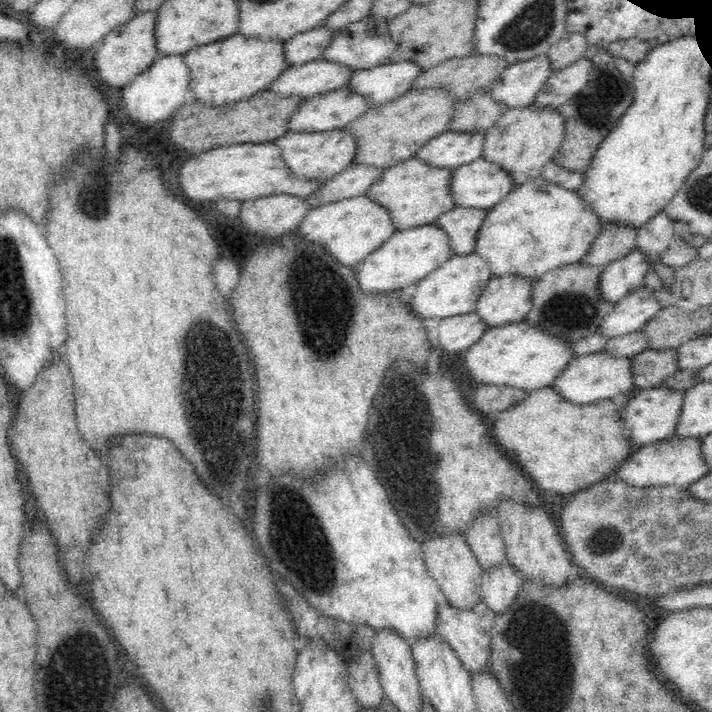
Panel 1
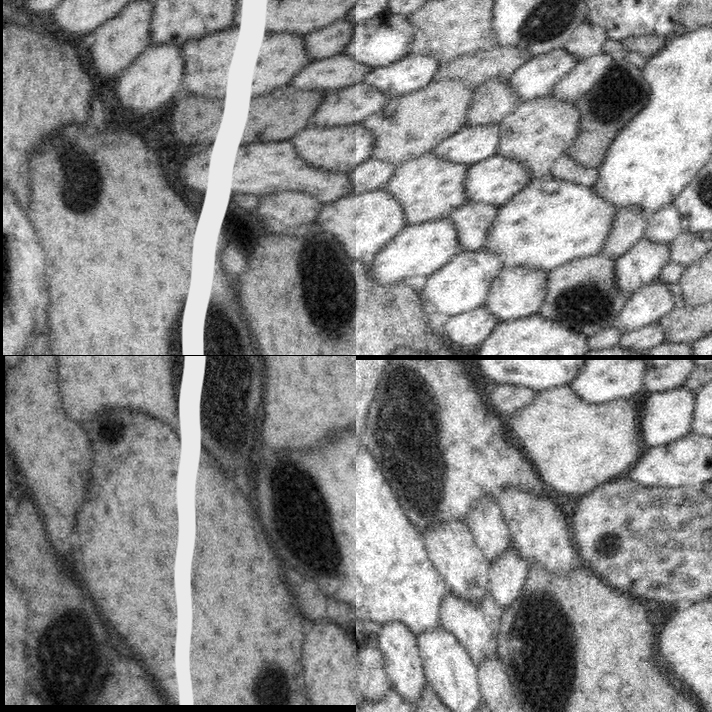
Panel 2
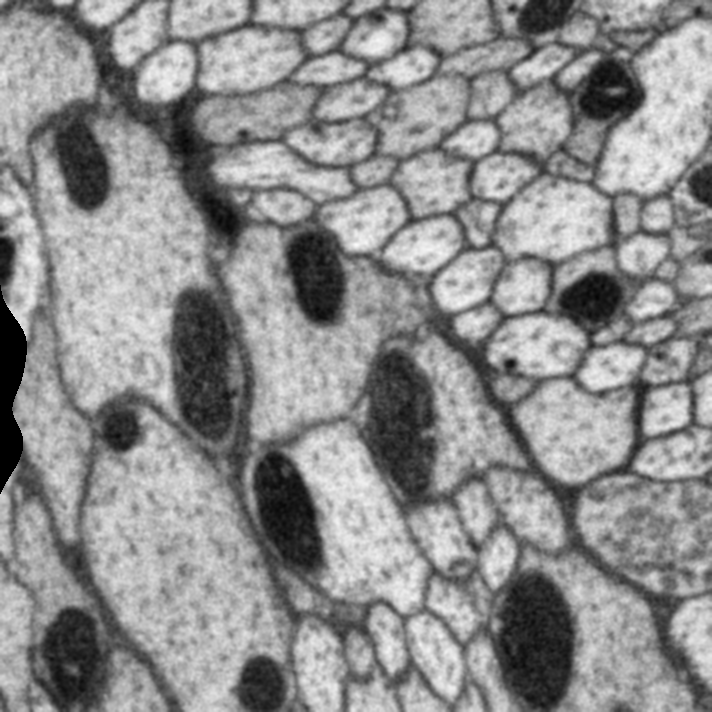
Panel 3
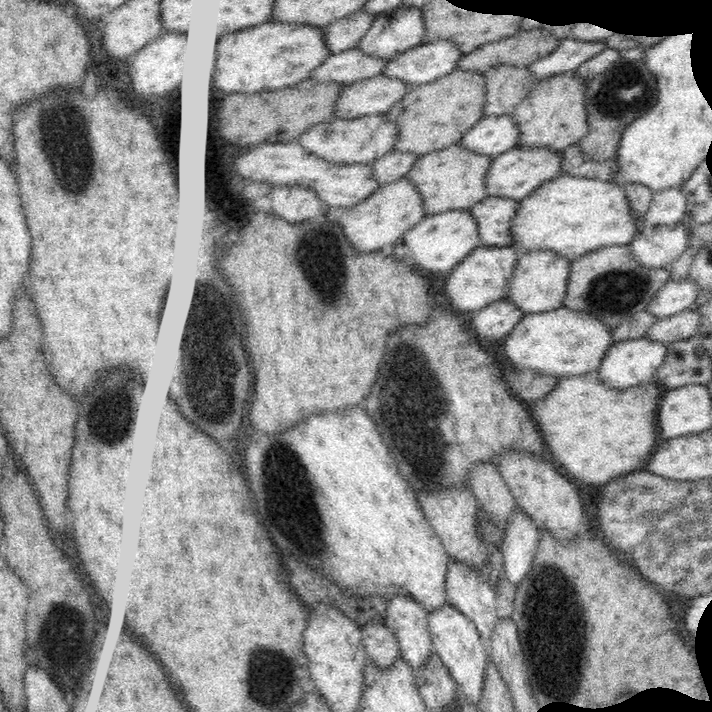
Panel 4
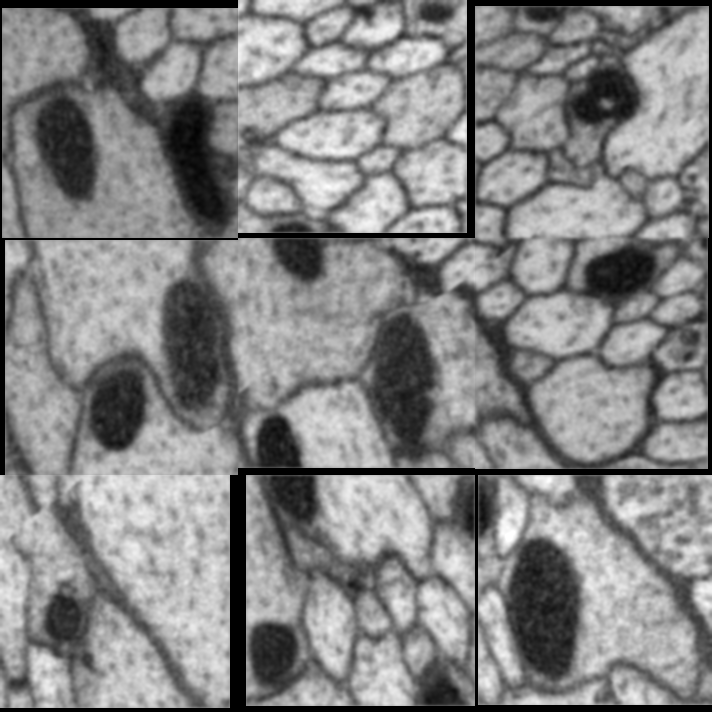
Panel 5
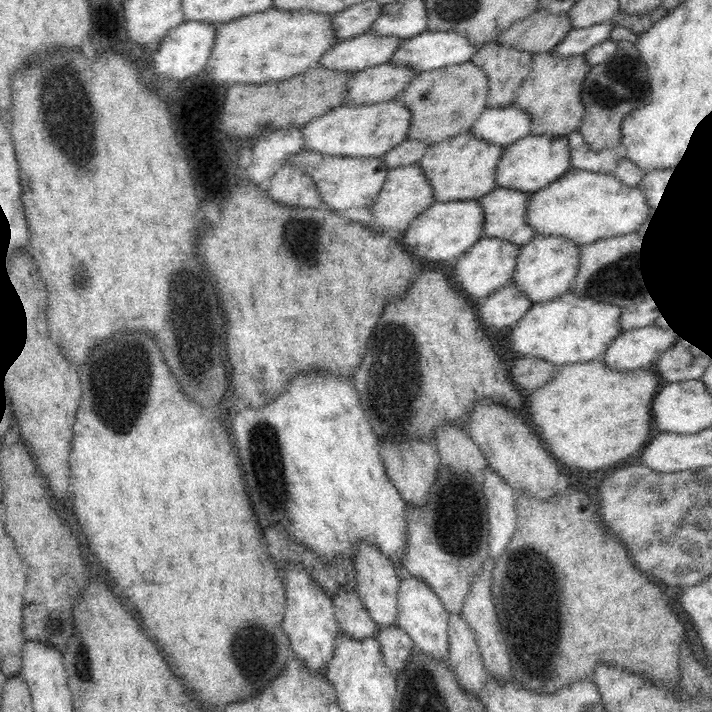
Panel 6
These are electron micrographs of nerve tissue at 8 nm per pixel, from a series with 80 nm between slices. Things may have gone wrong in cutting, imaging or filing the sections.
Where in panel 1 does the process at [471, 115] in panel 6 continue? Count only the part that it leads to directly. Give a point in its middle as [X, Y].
[391, 133]

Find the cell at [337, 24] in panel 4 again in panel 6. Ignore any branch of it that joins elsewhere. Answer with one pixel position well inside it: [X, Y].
[347, 25]

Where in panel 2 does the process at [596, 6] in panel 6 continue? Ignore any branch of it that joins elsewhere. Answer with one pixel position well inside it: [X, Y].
[588, 40]

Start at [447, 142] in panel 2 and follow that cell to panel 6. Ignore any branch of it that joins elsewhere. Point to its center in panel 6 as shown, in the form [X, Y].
[501, 126]

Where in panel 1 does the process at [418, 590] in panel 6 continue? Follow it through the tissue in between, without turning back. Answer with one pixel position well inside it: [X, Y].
[446, 685]

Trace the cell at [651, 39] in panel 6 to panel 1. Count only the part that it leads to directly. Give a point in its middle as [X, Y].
[639, 167]

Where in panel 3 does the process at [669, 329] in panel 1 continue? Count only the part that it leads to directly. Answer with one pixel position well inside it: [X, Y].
[696, 318]

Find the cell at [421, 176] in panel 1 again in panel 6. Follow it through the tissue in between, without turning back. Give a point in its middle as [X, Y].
[460, 169]

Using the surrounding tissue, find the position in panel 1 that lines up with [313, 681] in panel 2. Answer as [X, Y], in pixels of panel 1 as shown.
[304, 688]

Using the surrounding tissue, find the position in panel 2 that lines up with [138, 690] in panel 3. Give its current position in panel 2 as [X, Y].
[133, 682]

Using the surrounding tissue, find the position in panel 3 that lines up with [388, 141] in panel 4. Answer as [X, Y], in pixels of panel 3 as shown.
[379, 139]

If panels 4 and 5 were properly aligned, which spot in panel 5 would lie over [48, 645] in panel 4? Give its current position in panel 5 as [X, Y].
[52, 636]

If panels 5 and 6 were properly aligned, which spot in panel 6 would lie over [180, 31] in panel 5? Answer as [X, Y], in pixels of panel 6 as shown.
[187, 18]

